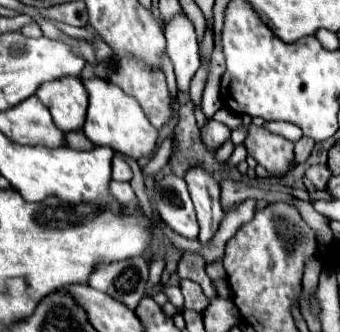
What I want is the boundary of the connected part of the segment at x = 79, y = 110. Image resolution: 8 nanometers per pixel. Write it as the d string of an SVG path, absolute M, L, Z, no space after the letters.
M65 77L45 83L37 97L49 109L61 131L81 131L87 115L87 89L79 77Z

